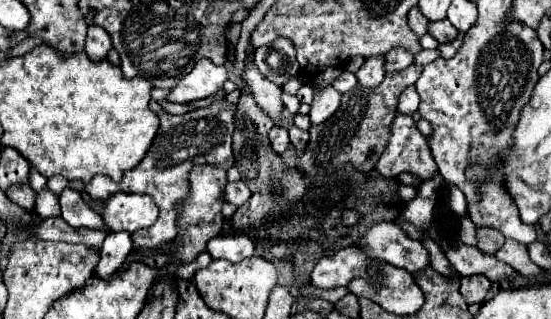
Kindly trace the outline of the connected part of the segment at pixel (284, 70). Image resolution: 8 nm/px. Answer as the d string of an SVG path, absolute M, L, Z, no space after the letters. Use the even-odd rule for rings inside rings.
M277 39L269 47L255 49L255 65L265 79L277 83L279 87L299 73L295 49L287 39Z

